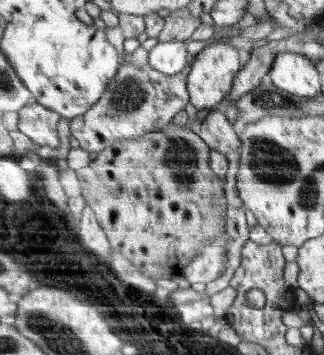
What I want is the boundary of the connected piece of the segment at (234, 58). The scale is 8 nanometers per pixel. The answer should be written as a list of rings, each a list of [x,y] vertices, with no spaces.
[[[217,42],[201,49],[196,54],[196,60],[192,63],[188,75],[188,90],[190,91],[190,103],[200,109],[209,109],[223,101],[234,86],[236,75],[242,70],[244,60],[240,56],[240,49],[229,42]]]

